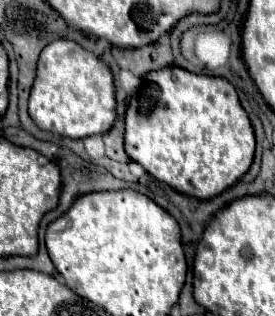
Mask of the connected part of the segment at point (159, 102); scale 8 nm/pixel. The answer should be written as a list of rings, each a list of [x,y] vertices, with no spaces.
[[[171,65],[145,75],[137,95],[129,101],[125,151],[147,173],[179,193],[211,199],[249,171],[255,133],[235,87],[225,77],[195,75]]]

